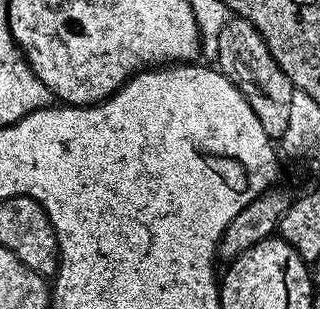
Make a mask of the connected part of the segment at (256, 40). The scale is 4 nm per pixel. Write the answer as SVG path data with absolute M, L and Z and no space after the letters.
M235 16L229 17L226 28L222 28L222 36L218 36L218 56L214 60L220 73L225 74L240 89L242 96L254 108L258 116L258 124L262 124L262 132L273 140L279 140L286 132L286 127L290 121L290 100L292 99L293 85L292 81L278 68L266 40L260 34L254 24L250 24L244 18Z

